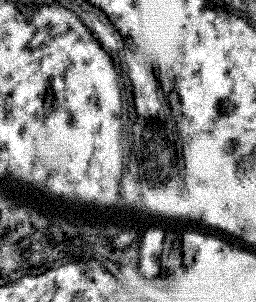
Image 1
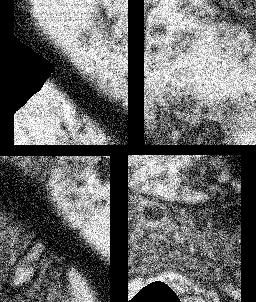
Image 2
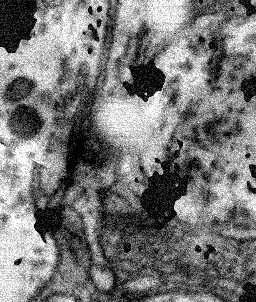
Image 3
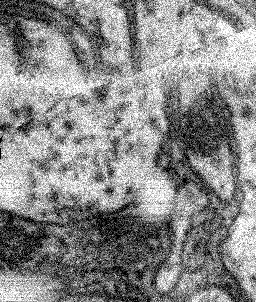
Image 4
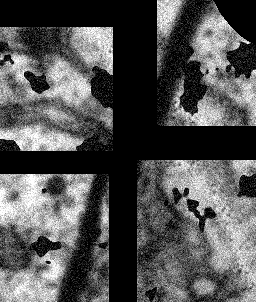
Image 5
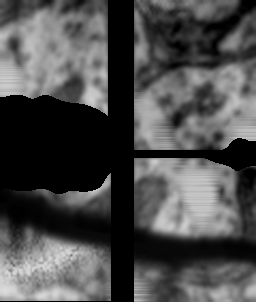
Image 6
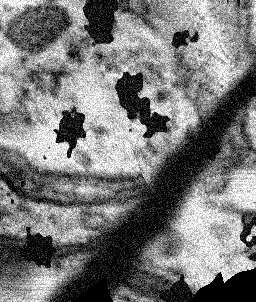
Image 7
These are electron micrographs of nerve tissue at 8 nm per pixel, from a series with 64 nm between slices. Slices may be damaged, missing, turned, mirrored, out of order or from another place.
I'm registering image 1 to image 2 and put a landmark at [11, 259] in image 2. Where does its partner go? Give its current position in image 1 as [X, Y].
[135, 245]

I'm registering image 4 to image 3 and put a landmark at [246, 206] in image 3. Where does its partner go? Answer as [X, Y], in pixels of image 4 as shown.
[56, 189]

